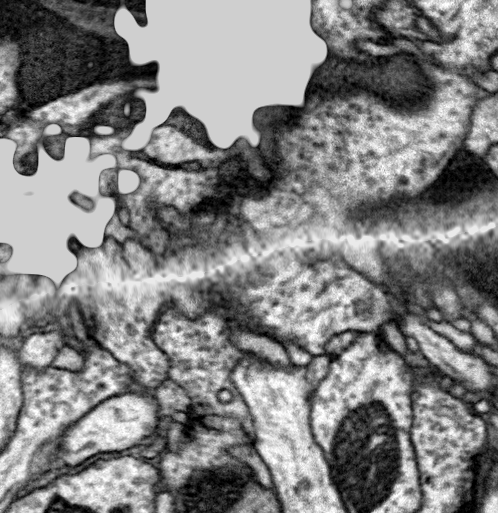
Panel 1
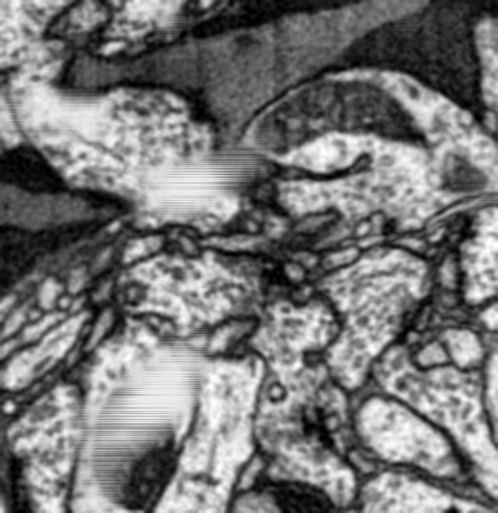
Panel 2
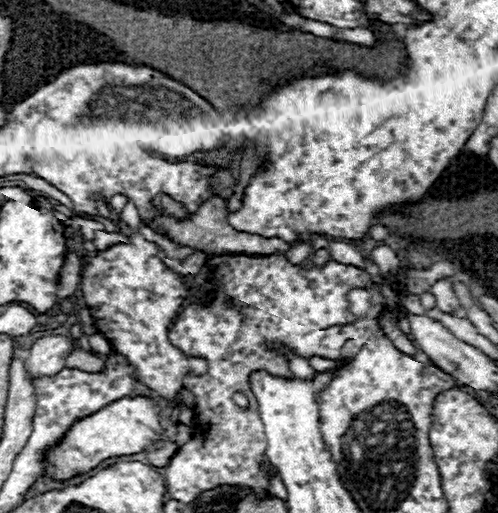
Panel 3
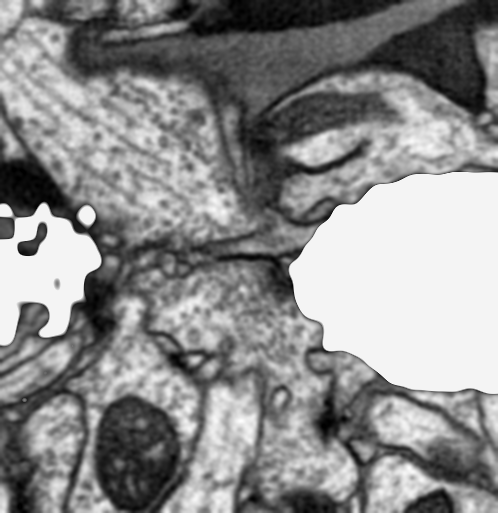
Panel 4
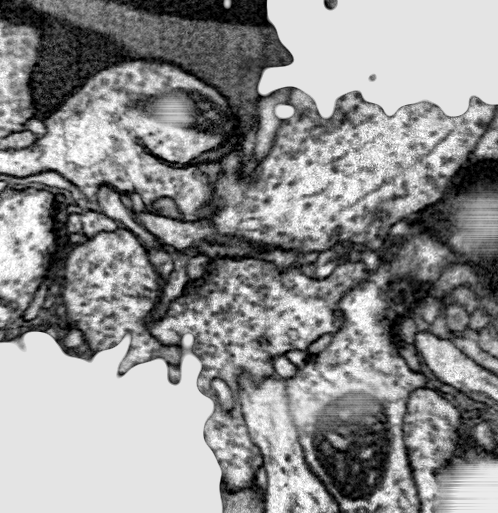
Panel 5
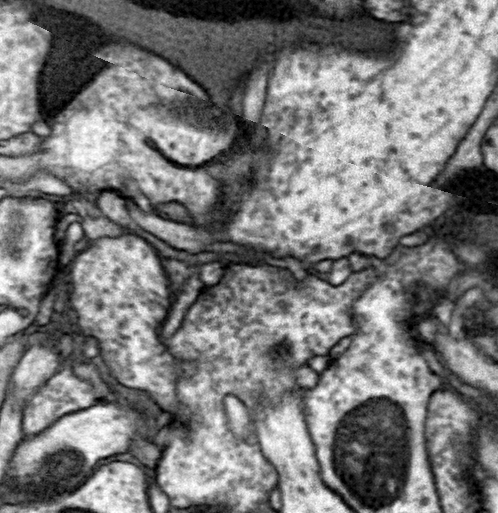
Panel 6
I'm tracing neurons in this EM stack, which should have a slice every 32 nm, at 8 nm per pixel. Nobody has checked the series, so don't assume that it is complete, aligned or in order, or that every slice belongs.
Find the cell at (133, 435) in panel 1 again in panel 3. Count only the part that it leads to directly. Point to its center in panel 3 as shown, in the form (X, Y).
(123, 429)

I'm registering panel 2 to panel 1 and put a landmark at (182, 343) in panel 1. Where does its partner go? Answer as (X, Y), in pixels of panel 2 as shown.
(309, 332)

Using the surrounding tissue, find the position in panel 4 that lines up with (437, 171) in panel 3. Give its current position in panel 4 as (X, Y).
(54, 175)

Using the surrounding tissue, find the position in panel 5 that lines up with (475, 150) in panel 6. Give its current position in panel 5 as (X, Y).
(495, 146)

